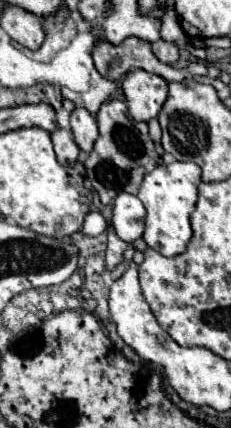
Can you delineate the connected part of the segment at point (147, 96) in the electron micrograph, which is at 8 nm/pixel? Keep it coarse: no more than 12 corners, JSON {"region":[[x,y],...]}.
{"region":[[146,70],[122,80],[128,112],[148,122],[168,96],[168,82]]}

